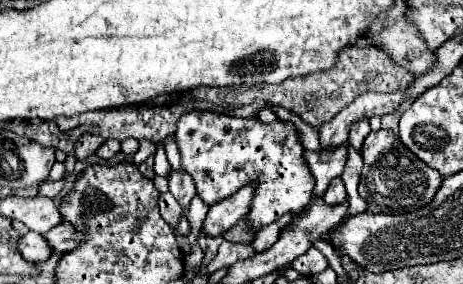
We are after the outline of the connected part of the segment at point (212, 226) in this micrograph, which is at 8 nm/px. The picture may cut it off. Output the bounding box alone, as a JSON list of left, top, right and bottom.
[204,184,256,236]

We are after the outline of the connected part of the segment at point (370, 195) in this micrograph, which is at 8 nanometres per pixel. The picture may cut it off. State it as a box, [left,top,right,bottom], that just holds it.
[360,130,440,214]

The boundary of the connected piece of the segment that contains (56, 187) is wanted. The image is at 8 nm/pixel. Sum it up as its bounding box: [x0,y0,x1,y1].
[40,178,64,198]

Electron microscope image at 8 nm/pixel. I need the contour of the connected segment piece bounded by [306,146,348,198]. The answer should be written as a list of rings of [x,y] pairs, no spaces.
[[[340,146],[332,152],[310,152],[310,150],[306,150],[306,164],[314,176],[312,198],[324,196],[330,180],[340,176],[340,170],[344,170],[344,158],[348,158],[346,146]]]

